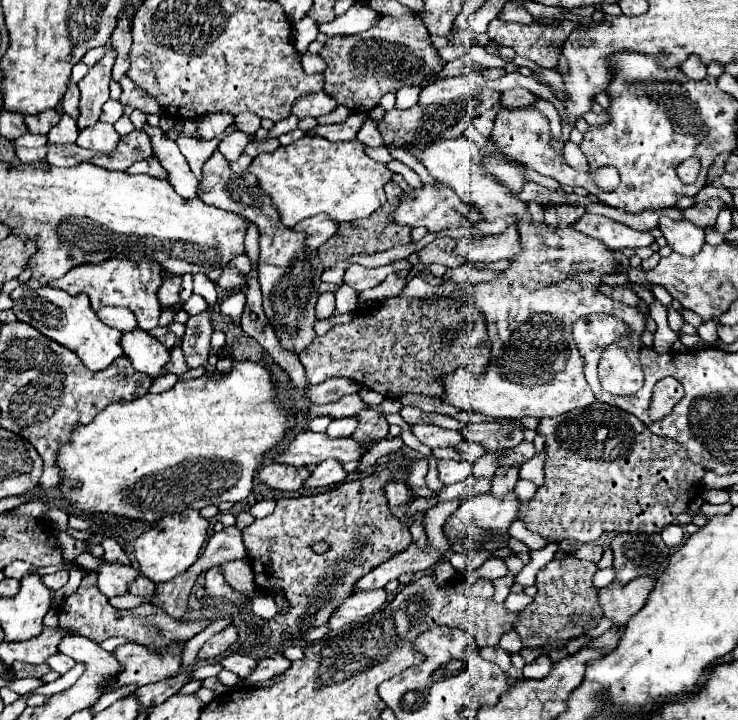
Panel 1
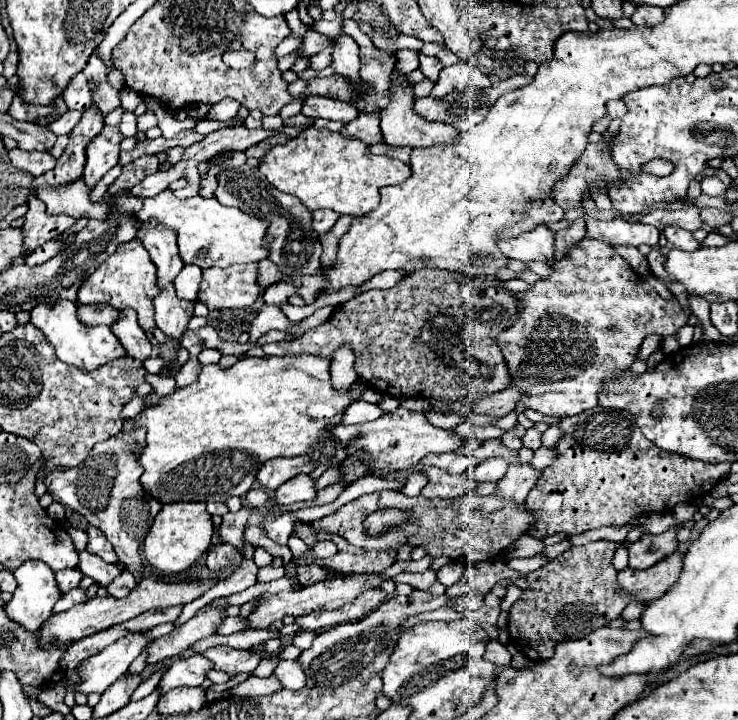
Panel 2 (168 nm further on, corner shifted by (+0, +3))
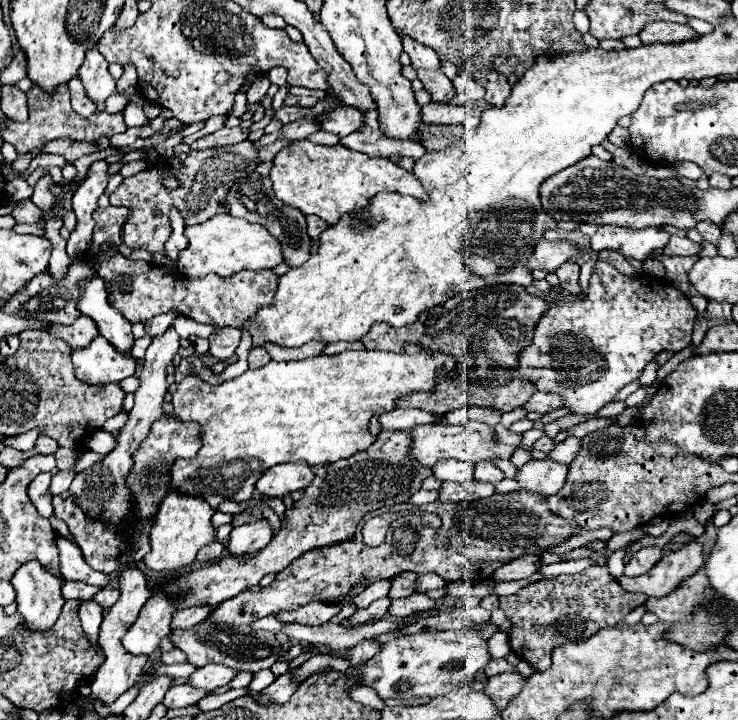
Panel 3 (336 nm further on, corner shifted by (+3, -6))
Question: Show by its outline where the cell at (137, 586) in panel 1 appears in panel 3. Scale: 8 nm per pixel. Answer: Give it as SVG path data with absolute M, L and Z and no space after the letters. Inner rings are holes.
M104 587L100 589L96 595L94 595L94 601L104 607L104 609L110 609L116 601L118 601L118 595L120 595L120 589L116 587Z

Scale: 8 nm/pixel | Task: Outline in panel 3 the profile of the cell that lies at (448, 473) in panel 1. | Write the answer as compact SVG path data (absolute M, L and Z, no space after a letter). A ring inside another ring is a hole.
M444 459L444 461L438 461L432 469L434 469L434 477L442 481L460 481L460 483L474 481L474 463L470 461Z

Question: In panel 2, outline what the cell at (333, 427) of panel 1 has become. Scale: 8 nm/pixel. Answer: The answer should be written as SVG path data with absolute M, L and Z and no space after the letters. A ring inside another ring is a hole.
M357 400L357 402L351 402L351 406L347 406L347 410L343 412L343 422L339 422L339 424L341 426L363 424L363 422L371 422L379 416L383 416L383 412L377 404L367 404L363 400Z

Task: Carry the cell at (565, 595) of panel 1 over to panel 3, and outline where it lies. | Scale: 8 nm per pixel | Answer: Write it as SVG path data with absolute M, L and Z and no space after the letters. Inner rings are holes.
M594 565L578 575L558 575L526 585L520 593L500 597L500 609L512 621L512 651L536 671L550 667L550 653L564 643L580 643L608 625L618 625L632 609L646 603L646 595L628 593L608 573L608 567Z

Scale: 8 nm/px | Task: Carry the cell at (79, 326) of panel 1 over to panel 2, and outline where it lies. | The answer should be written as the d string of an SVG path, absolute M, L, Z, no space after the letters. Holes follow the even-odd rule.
M57 300L53 306L47 302L39 302L31 308L31 324L35 324L35 328L39 328L45 334L47 342L55 348L59 360L73 364L77 368L95 370L95 368L107 364L109 360L125 356L125 350L123 350L121 342L115 338L111 328L83 326L83 322L77 320L77 304L75 302Z

